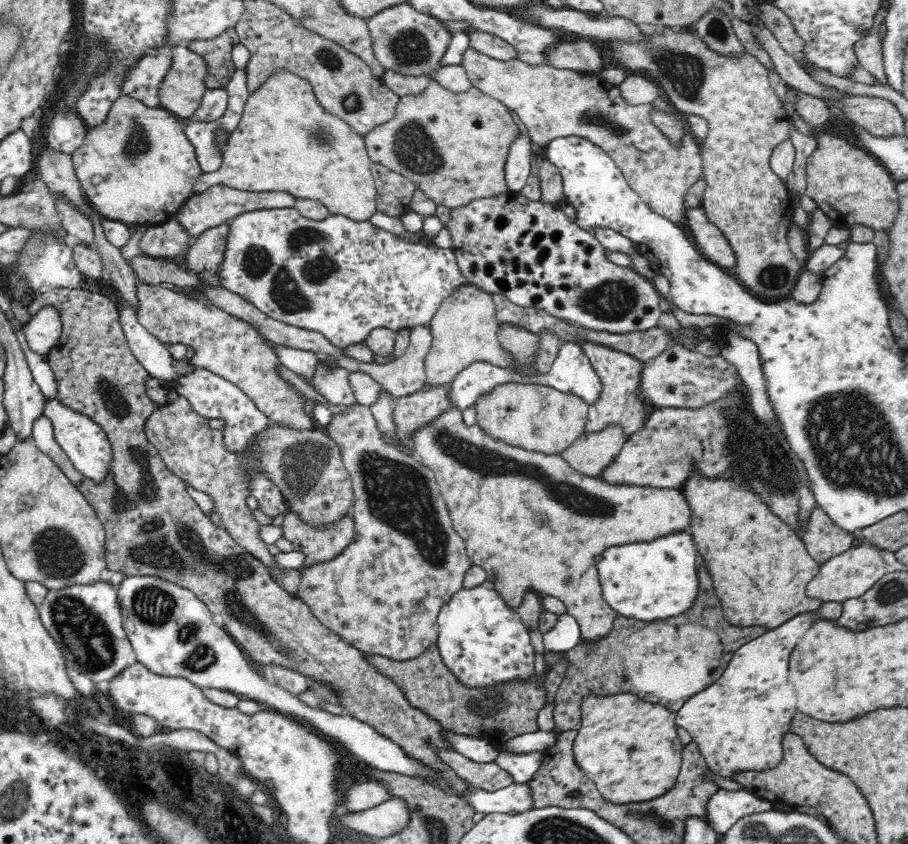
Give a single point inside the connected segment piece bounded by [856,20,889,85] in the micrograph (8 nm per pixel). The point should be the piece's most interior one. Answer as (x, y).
(869, 50)

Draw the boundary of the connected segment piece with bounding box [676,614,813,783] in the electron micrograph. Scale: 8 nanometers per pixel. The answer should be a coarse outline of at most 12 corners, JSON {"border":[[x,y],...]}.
{"border":[[813,614],[734,654],[676,714],[724,783],[784,764]]}

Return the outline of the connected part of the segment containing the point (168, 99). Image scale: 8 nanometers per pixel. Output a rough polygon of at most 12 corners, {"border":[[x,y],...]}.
{"border":[[172,48],[158,88],[177,118],[200,108],[211,74],[206,57]]}

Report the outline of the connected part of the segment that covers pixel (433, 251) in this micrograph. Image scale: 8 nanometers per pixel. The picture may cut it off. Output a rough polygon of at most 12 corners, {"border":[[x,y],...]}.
{"border":[[292,207],[234,218],[220,273],[338,350],[429,328],[452,249]]}

